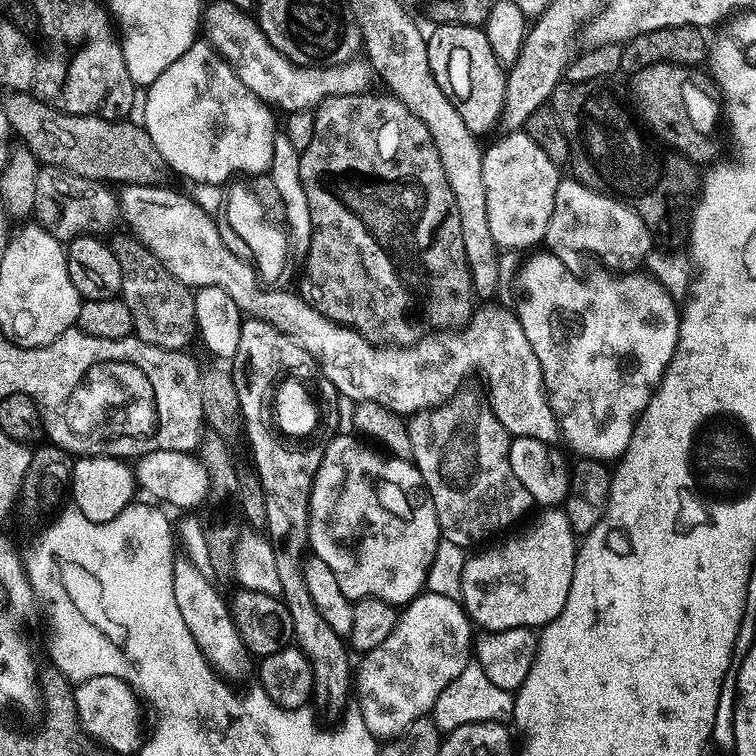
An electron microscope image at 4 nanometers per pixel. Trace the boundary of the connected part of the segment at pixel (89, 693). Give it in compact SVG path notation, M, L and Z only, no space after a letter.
M96 676L79 683L74 689L75 710L80 727L115 755L135 755L144 742L141 701L124 680L114 676Z

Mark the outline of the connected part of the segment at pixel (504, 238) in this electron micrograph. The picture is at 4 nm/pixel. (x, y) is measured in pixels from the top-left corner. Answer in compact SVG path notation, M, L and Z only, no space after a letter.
M510 132L499 137L497 144L487 145L483 149L481 158L482 182L486 190L486 213L489 218L490 234L497 249L504 248L532 248L536 243L544 240L546 230L550 226L550 214L554 214L554 194L558 190L562 179L561 169L523 132Z

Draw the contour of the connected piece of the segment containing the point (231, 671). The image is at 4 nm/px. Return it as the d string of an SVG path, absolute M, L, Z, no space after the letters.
M177 559L172 565L174 603L182 613L182 622L186 622L186 630L190 630L190 638L194 638L198 650L208 660L209 667L219 673L225 681L240 680L248 672L250 653L232 624L225 597L220 597L219 590L211 584L213 581L205 576L194 565Z

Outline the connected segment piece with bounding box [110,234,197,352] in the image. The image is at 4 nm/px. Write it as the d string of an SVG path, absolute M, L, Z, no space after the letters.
M128 234L123 235L110 240L110 251L116 257L122 274L120 296L130 310L133 333L150 346L175 352L187 349L192 336L194 338L197 335L193 289L178 282L178 278L167 272L158 258L143 248L139 240Z

